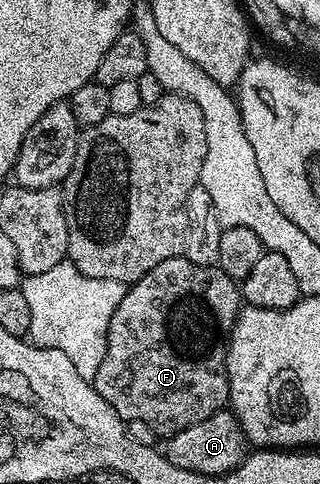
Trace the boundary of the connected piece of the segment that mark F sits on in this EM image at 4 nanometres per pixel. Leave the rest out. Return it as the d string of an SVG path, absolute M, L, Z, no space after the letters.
M174 256L149 270L141 279L135 281L124 291L121 298L121 306L113 310L113 318L109 322L107 331L107 345L105 346L105 358L101 358L101 366L97 366L97 374L94 378L95 389L122 420L136 420L145 422L160 437L166 438L193 426L197 422L205 422L209 414L217 414L228 407L231 395L229 394L229 378L227 377L227 342L231 334L231 327L239 317L241 307L241 288L236 281L229 278L218 266L210 264L209 266L197 266L197 262L189 262L186 256Z

